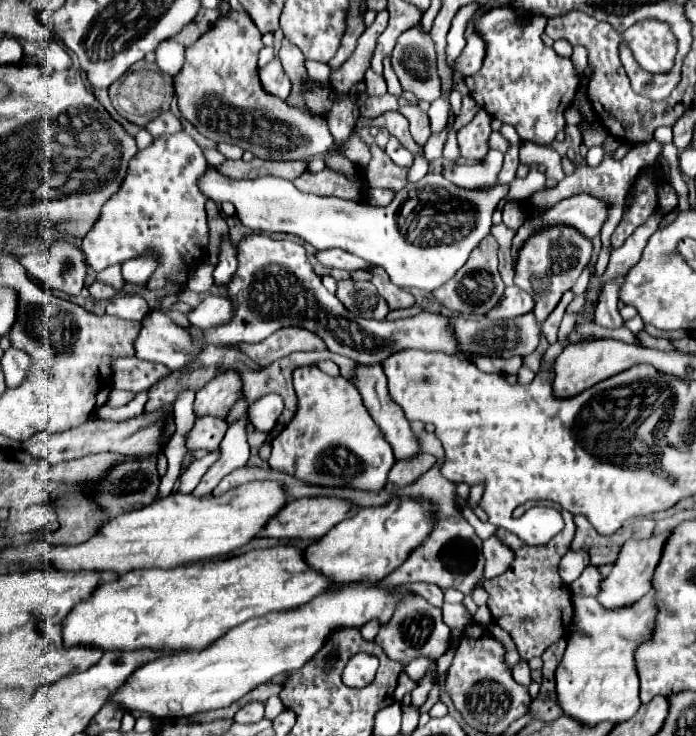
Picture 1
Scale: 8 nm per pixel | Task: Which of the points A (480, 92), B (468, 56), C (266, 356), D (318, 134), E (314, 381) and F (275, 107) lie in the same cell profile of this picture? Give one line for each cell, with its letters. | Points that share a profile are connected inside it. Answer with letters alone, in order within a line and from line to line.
A
B
C
D F
E

